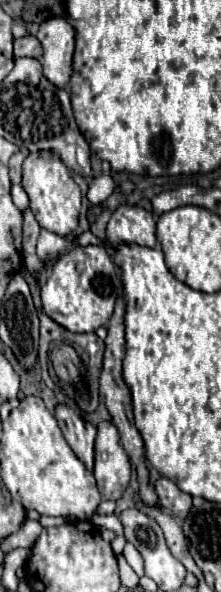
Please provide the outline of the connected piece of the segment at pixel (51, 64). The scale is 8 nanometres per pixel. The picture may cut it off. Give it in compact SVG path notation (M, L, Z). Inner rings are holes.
M50 18L40 24L36 38L44 48L44 54L40 58L44 76L56 88L66 88L74 74L74 28L68 24L66 18Z

